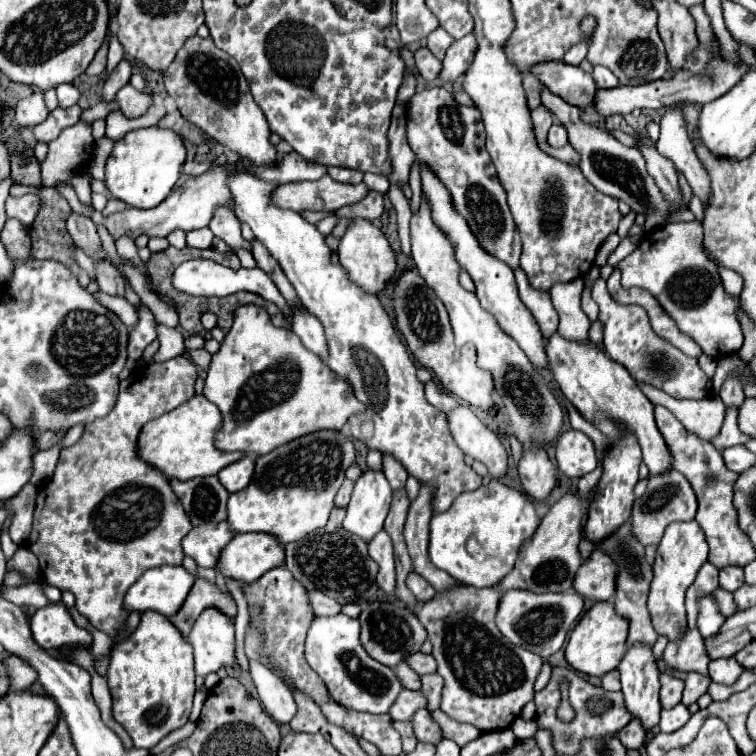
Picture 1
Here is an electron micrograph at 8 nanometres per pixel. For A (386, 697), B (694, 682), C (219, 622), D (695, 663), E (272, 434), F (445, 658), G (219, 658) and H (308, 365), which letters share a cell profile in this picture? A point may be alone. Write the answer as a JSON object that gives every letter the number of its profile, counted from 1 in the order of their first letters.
{"A":1,"B":2,"C":3,"D":4,"E":5,"F":6,"G":3,"H":5}

